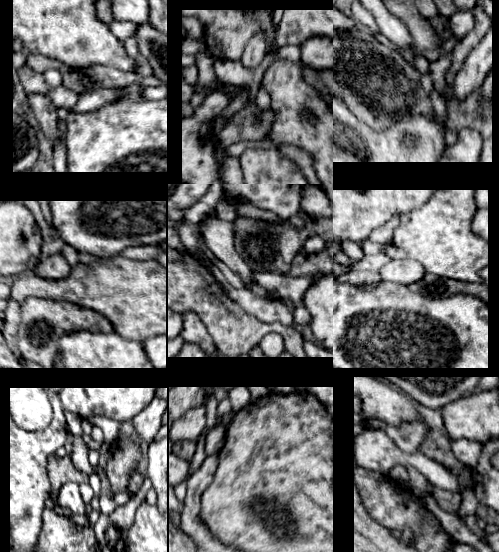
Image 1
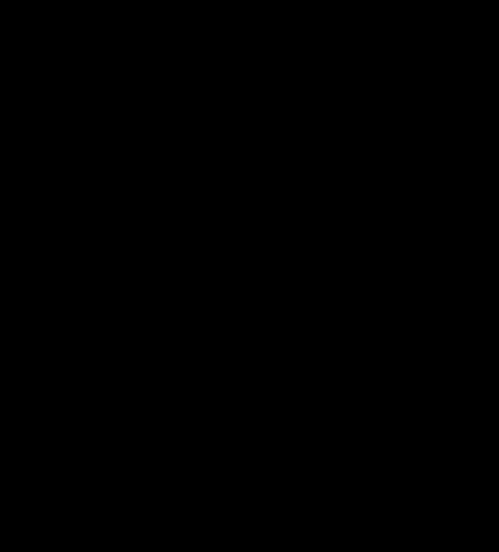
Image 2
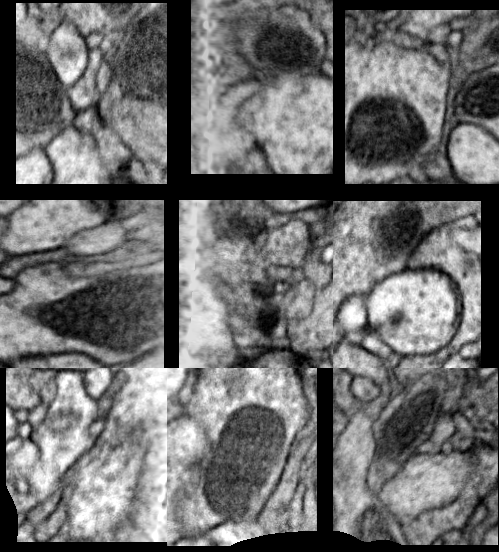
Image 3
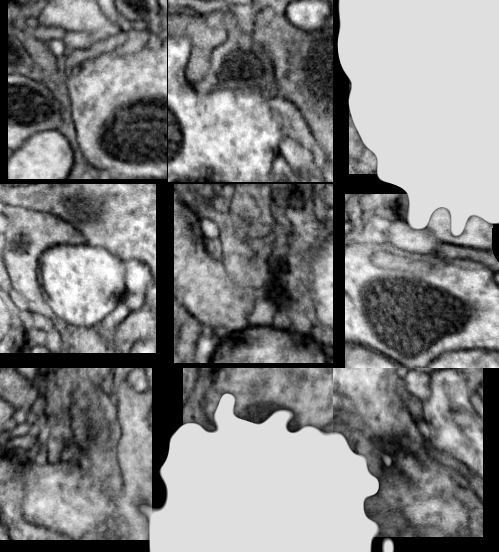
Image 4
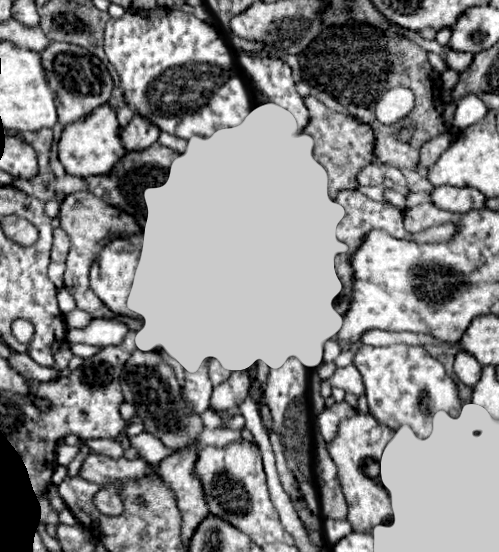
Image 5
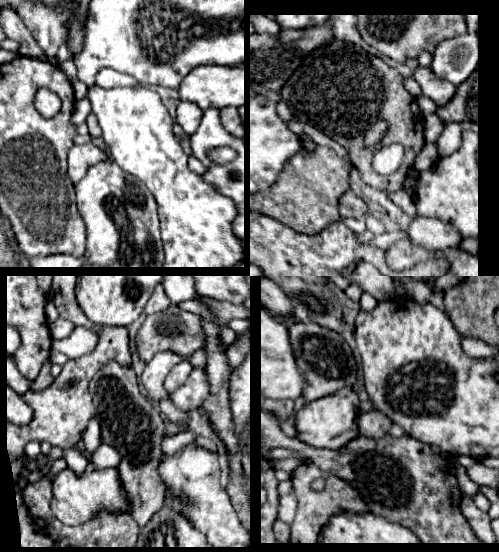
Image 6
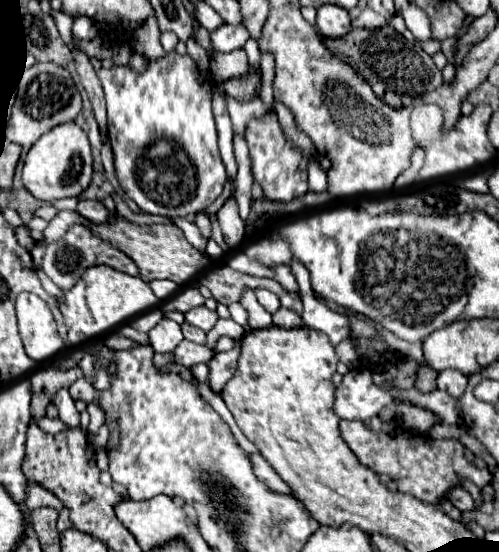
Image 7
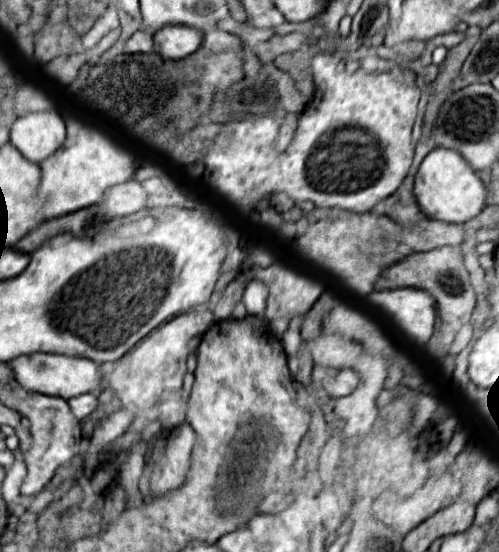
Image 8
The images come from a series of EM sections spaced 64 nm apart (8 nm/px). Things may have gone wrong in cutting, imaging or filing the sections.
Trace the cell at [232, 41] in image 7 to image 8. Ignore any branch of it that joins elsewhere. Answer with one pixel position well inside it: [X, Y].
[239, 166]

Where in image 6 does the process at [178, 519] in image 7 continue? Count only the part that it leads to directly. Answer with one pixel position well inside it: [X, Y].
[77, 498]

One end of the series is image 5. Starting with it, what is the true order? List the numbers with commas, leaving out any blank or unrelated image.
5, 6, 3, 4, 8, 1, 7

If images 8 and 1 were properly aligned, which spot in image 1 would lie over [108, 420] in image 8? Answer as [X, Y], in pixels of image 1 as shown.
[443, 469]

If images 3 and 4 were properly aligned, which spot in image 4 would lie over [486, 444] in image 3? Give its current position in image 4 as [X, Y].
[3, 456]

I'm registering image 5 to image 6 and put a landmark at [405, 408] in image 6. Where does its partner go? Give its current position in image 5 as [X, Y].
[166, 117]

